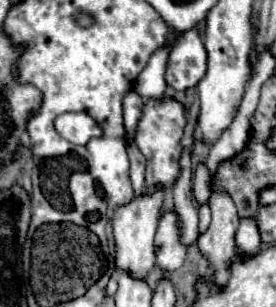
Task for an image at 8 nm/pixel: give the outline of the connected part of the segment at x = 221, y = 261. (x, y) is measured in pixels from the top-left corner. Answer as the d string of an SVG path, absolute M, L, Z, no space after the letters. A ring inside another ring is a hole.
M211 181L211 195L207 205L211 207L211 225L205 233L201 233L197 239L197 245L203 255L207 255L211 269L213 269L213 281L223 287L229 279L229 261L235 257L235 231L239 225L237 207L227 197L227 193L217 191Z

